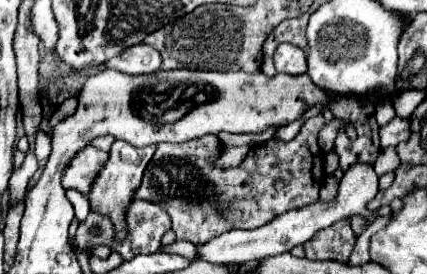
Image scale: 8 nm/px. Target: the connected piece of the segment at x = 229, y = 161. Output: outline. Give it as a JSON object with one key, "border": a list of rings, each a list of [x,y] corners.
{"border":[[[241,145],[241,147],[225,147],[223,153],[221,153],[221,157],[217,159],[217,165],[221,165],[221,167],[239,165],[245,159],[247,151],[249,151],[247,145]]]}

